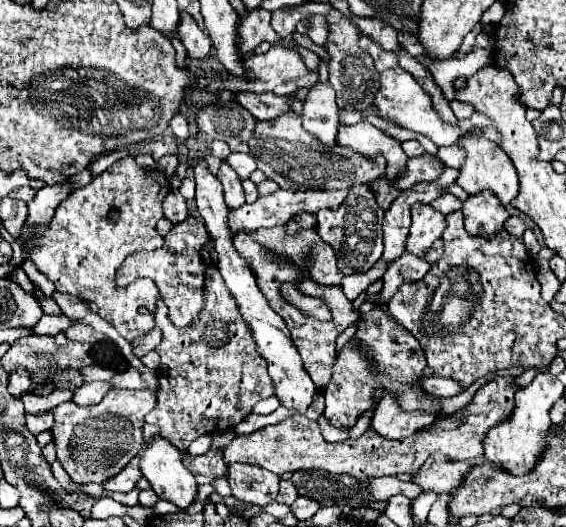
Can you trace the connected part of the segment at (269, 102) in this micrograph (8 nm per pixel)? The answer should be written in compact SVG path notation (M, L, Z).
M235 92L235 100L247 108L257 120L271 120L289 112L289 98L279 98L277 94L247 94Z

